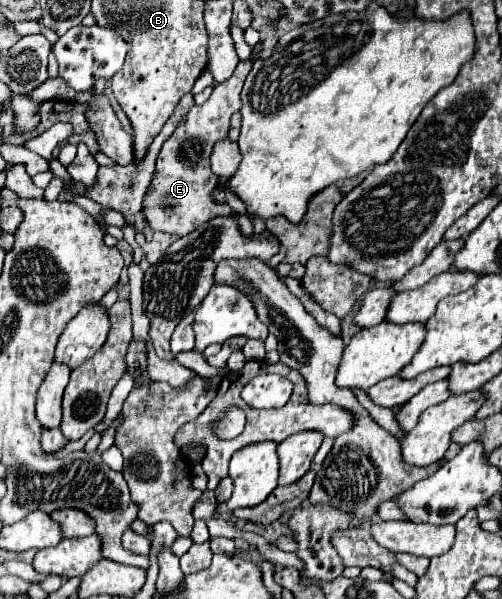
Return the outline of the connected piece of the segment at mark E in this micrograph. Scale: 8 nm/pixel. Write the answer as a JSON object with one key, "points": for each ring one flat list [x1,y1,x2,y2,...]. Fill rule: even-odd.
{"points":[[263,40,253,46,253,54,249,60,239,60,233,76,225,80,223,84,215,84,213,94,203,106,193,106,185,120,177,126,177,130,165,140,159,156,153,180,149,184,147,196,143,200,143,214,153,230,167,232,173,236,185,236,193,230,197,230,201,224,205,224,211,218,229,216,234,213,227,204,215,204,211,198,211,192,217,186,217,176,209,168,209,154,213,150,213,142,217,138,225,138,229,132,229,120,233,112,239,112,241,108,241,88,251,72,253,58,263,48]]}

